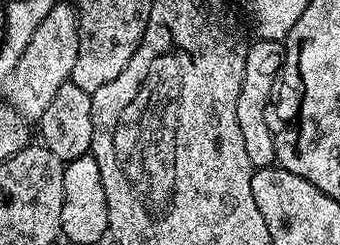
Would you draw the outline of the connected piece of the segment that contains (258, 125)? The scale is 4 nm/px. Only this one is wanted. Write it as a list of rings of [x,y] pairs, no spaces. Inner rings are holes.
[[[253,40],[248,46],[246,71],[242,75],[242,87],[238,91],[238,128],[246,146],[246,156],[256,169],[277,164],[274,151],[274,135],[268,126],[268,104],[276,77],[284,65],[284,42]]]

